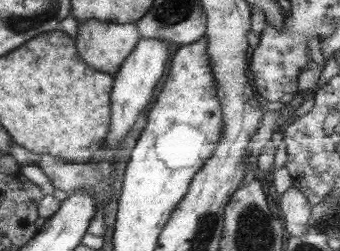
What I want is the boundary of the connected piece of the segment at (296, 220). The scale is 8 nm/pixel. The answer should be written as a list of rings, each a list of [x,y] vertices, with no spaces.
[[[291,184],[289,189],[283,193],[280,198],[280,209],[290,235],[301,235],[309,231],[312,204],[309,197],[297,185]]]

